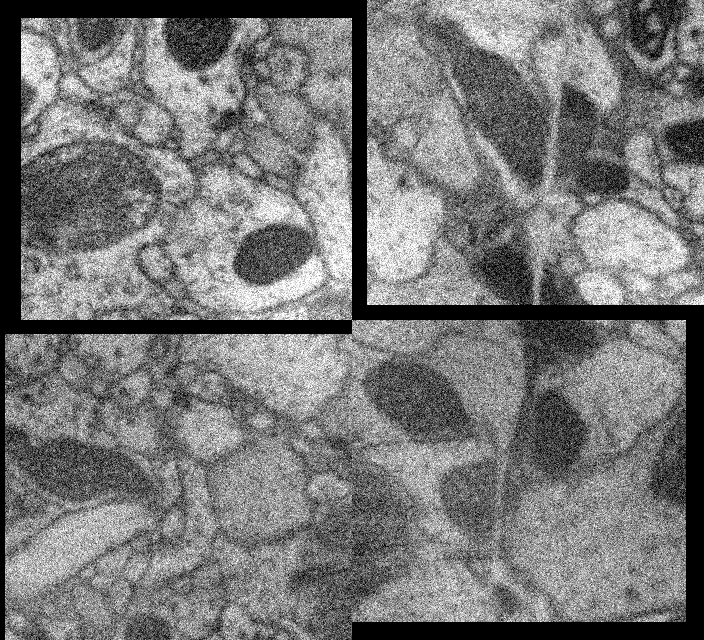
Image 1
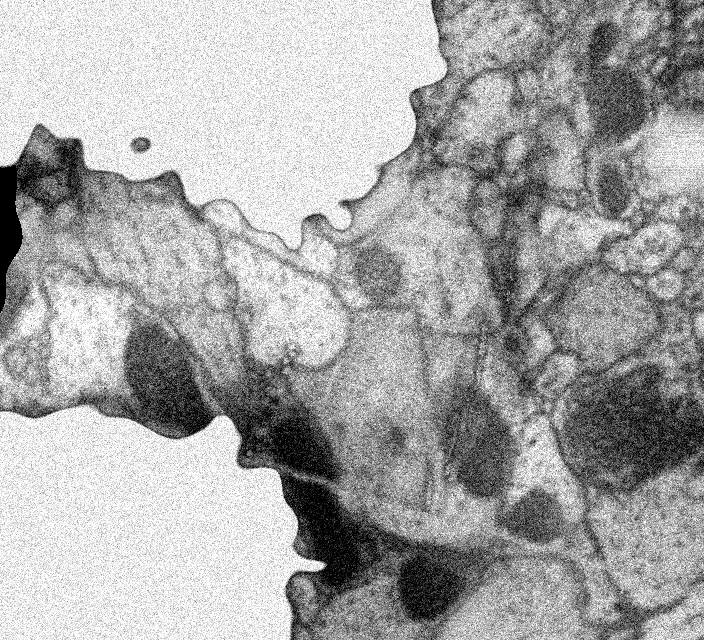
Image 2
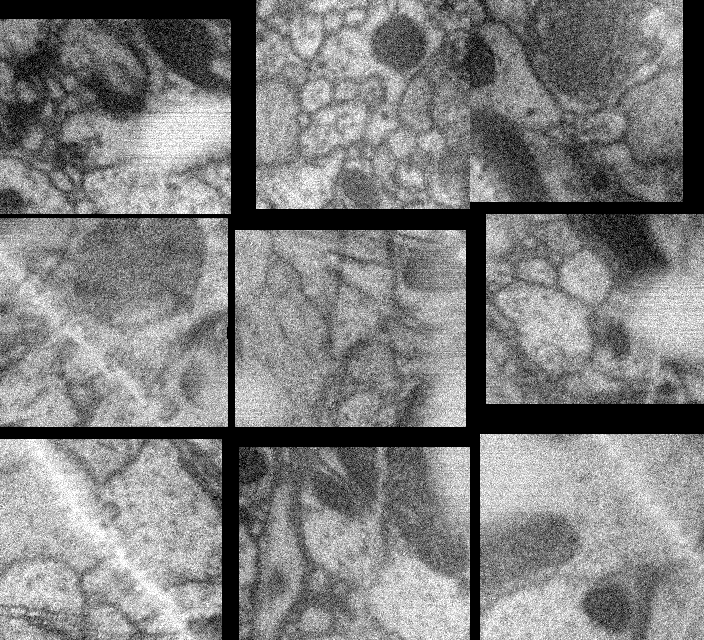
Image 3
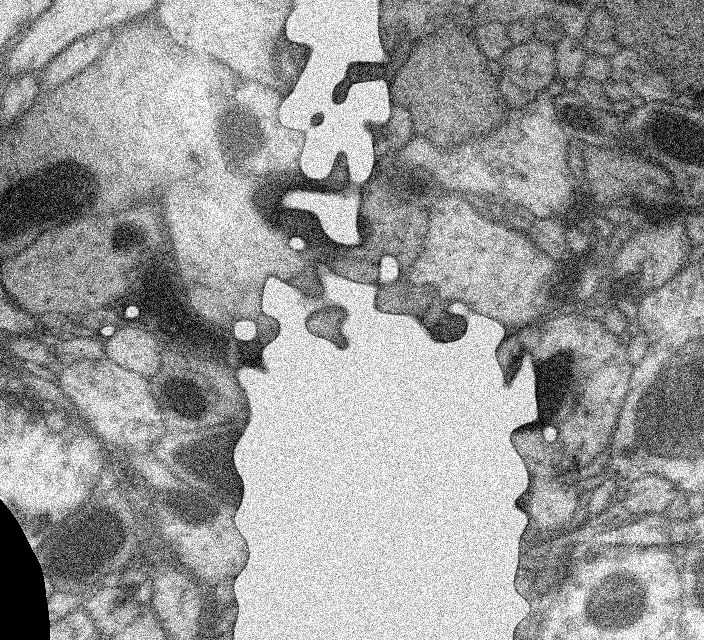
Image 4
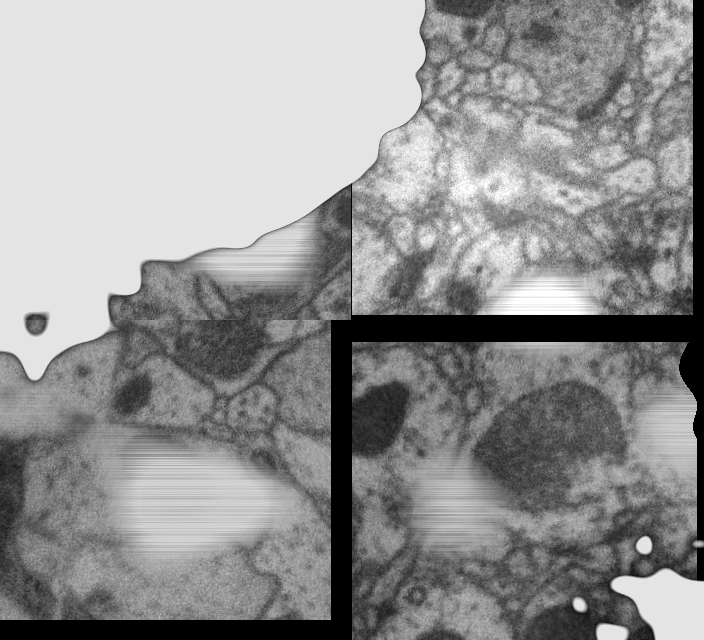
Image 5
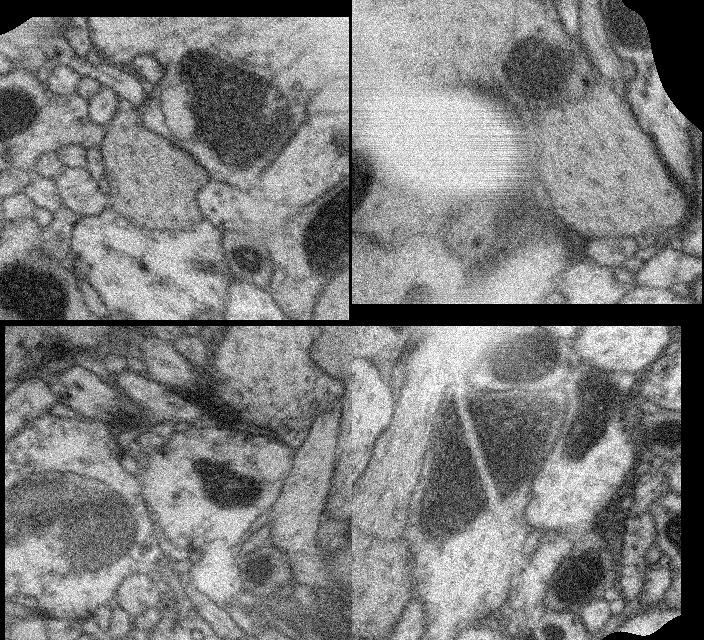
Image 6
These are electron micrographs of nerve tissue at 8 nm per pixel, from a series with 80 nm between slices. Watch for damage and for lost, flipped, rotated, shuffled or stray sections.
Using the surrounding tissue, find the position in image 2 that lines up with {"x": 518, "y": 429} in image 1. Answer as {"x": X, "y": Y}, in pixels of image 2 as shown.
{"x": 455, "y": 537}

